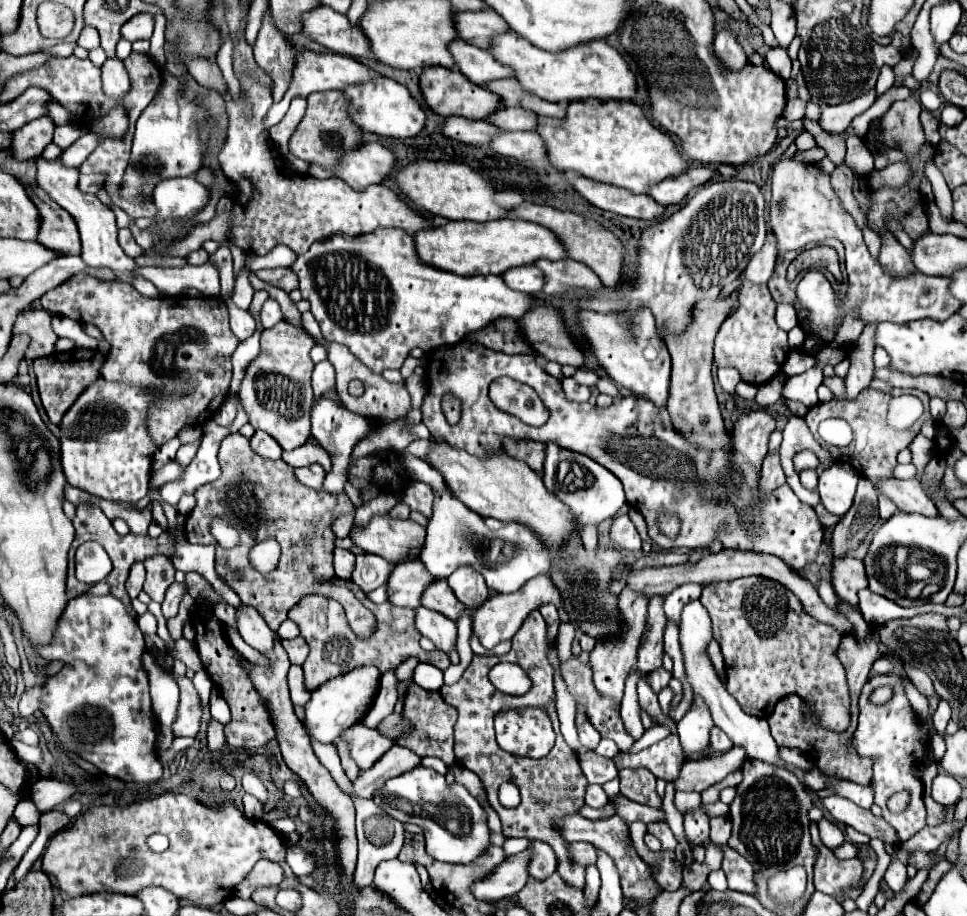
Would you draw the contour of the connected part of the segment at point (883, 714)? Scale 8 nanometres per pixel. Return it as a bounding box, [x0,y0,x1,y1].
[852,674,926,842]

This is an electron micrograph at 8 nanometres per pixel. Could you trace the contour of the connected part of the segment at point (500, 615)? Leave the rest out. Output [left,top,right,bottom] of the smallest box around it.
[472,576,562,648]

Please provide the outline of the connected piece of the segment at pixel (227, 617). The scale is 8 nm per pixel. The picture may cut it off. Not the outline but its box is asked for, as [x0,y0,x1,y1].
[213,603,237,628]

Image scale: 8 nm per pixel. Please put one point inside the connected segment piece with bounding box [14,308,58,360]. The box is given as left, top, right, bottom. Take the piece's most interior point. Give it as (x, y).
(31, 322)

